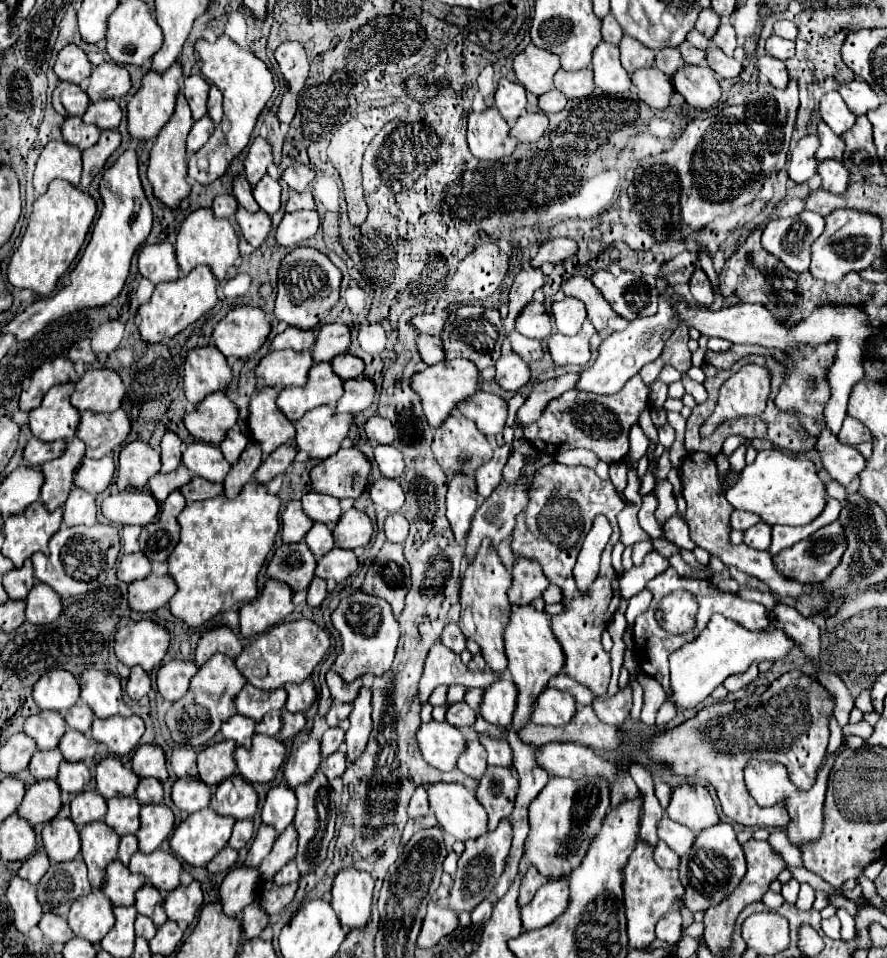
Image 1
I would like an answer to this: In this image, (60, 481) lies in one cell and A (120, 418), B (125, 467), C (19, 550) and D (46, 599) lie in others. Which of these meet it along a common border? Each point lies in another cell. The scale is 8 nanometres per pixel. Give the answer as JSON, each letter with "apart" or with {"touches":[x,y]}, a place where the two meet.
{"A":{"touches":[84,444]},"B":"apart","C":{"touches":[47,508]},"D":"apart"}

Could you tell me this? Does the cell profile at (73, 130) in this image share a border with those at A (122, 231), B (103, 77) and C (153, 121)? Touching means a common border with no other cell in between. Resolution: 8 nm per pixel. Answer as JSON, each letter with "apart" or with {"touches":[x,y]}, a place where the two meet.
{"A":"apart","B":"apart","C":"apart"}

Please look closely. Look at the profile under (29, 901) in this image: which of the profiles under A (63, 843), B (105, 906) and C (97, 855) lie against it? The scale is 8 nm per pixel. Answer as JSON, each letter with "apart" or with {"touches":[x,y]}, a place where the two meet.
{"A":"apart","B":"apart","C":"apart"}

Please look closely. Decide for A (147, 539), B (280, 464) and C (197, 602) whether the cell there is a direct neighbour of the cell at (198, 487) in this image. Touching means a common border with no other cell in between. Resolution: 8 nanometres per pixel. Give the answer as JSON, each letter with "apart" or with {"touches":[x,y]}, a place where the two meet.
{"A":{"touches":[182,496]},"B":"apart","C":{"touches":[204,499]}}

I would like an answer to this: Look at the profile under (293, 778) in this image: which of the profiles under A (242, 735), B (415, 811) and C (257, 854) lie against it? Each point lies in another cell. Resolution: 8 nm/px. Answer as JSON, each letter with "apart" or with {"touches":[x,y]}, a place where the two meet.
{"A":"apart","B":"apart","C":"apart"}

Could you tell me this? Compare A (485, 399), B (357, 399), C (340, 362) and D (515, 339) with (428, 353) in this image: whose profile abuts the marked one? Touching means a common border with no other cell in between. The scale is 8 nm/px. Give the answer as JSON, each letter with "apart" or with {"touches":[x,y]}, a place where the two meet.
{"A":"apart","B":"apart","C":"apart","D":"apart"}

